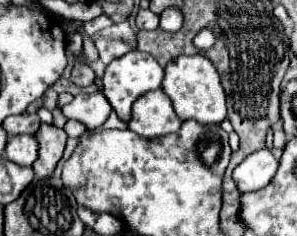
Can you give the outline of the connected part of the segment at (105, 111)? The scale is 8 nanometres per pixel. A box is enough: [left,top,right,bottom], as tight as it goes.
[62,92,112,130]

